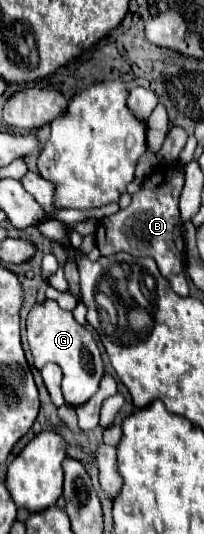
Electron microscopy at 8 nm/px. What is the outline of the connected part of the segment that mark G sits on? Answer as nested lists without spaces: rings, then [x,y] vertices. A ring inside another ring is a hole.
[[[43,301],[35,303],[27,317],[27,337],[37,369],[45,367],[47,363],[57,363],[63,369],[61,389],[65,403],[69,407],[77,407],[89,401],[103,377],[103,361],[93,335],[79,325],[69,311],[61,311],[61,307],[57,307],[53,301]]]

